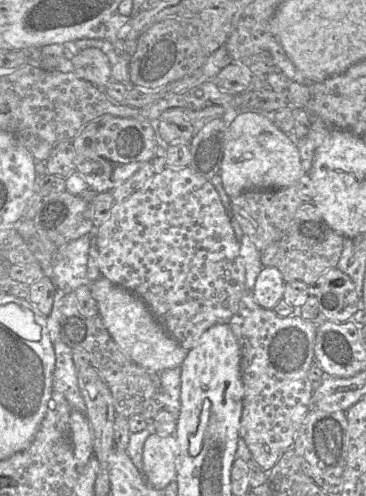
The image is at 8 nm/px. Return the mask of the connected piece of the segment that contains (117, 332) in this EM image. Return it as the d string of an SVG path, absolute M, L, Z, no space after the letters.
M105 277L90 284L91 293L98 305L98 315L119 348L136 364L160 373L180 368L188 350L178 345L163 329L144 301L133 292L118 286Z

